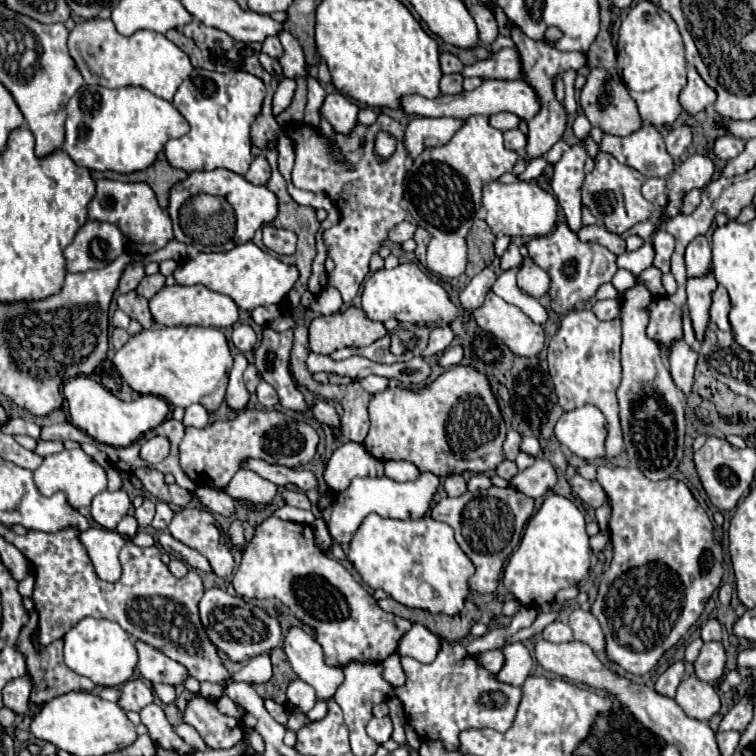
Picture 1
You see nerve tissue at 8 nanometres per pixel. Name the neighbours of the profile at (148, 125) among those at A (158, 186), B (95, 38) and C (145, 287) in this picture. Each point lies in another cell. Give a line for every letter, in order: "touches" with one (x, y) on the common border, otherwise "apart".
A: touches (148, 167)
B: touches (139, 87)
C: apart

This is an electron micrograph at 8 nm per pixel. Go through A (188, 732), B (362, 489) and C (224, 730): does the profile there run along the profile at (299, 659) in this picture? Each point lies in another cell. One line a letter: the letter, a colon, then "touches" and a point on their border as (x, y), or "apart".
A: apart
B: apart
C: apart

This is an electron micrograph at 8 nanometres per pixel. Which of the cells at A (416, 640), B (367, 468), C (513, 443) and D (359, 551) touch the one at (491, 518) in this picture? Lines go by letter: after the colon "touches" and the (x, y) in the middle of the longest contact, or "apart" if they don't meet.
A: apart
B: apart
C: apart
D: touches (459, 547)

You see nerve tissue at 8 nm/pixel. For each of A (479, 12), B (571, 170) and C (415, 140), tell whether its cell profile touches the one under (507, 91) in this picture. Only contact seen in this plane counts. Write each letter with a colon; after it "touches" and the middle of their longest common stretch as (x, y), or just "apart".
A: apart
B: apart
C: touches (437, 117)

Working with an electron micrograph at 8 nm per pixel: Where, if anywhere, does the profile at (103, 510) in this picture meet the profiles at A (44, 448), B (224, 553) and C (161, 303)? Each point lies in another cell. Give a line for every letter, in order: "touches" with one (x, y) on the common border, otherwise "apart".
A: apart
B: apart
C: apart

